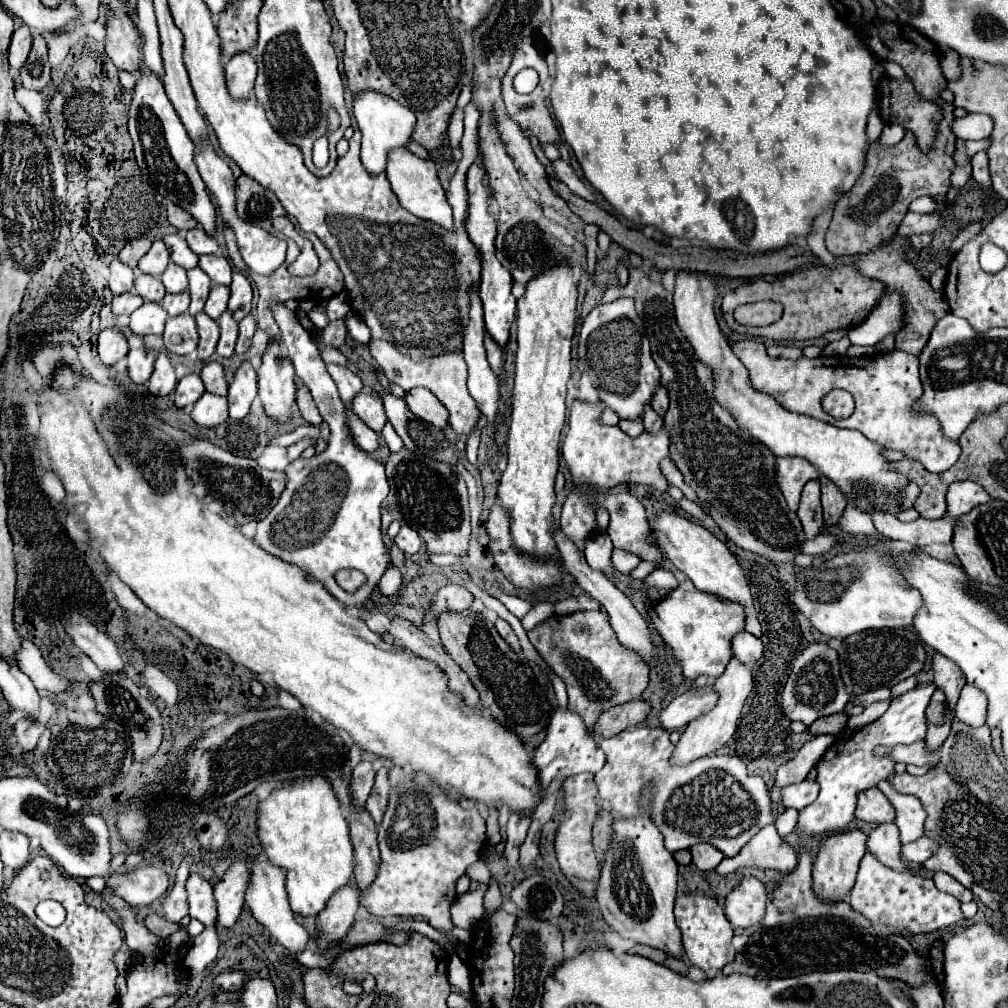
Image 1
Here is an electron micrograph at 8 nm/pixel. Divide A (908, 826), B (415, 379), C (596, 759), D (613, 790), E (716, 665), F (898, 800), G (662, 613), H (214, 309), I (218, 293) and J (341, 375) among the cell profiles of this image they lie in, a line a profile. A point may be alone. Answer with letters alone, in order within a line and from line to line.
A F
B
C
D
E G
H I
J

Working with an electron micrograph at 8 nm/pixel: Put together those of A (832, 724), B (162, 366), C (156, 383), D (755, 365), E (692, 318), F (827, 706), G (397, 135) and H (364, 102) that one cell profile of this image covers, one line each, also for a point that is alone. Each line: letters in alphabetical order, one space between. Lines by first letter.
A
B C
D
E
F
G H

